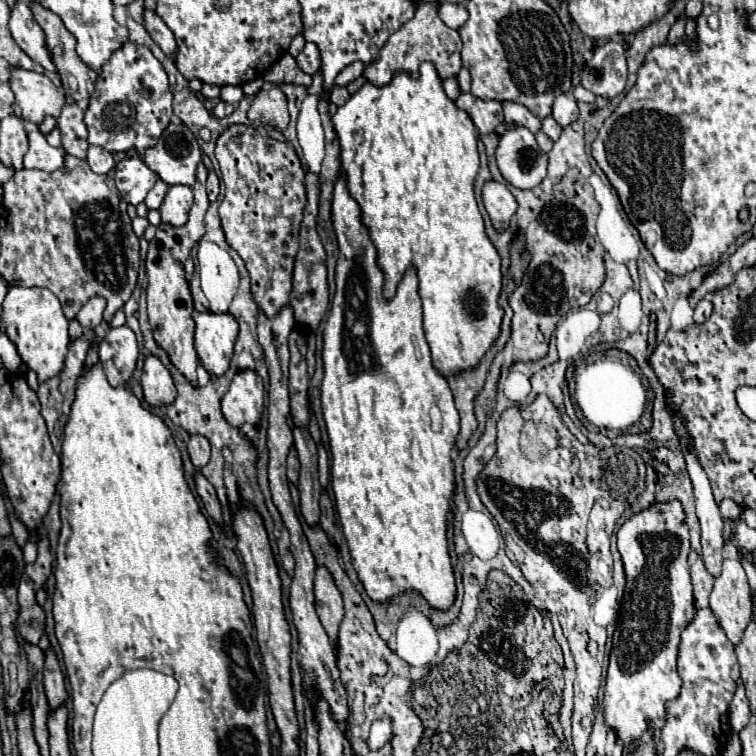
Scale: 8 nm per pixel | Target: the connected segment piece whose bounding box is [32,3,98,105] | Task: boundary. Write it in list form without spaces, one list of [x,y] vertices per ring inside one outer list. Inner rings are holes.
[[[32,3],[32,13],[38,21],[38,25],[46,33],[46,43],[52,51],[52,59],[58,67],[60,79],[62,79],[62,89],[66,95],[76,99],[78,105],[86,105],[88,97],[94,91],[94,83],[98,73],[92,67],[86,67],[82,59],[76,55],[76,39],[74,35],[64,27],[62,19],[54,15],[52,11],[44,9],[38,3]]]

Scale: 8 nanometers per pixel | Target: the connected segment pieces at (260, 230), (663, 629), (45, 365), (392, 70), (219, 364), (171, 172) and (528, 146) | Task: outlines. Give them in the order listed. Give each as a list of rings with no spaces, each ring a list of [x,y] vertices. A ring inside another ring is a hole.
[[[232,125],[218,137],[216,159],[220,163],[222,181],[226,185],[224,201],[220,203],[220,219],[222,219],[222,229],[226,233],[226,241],[230,243],[230,247],[238,251],[238,255],[246,263],[256,303],[260,305],[260,309],[264,309],[268,317],[274,317],[280,311],[280,307],[288,303],[288,293],[292,289],[292,267],[294,267],[294,257],[298,253],[302,209],[306,205],[302,163],[292,143],[276,141],[270,135],[248,125]]]
[[[678,501],[652,505],[642,513],[634,515],[630,521],[626,521],[616,533],[616,537],[618,537],[618,551],[626,567],[628,583],[610,653],[606,691],[604,691],[604,723],[616,733],[626,751],[636,751],[638,739],[642,739],[644,731],[658,733],[662,729],[662,723],[666,723],[666,703],[668,699],[678,699],[678,691],[682,687],[682,679],[678,675],[678,639],[682,639],[680,637],[682,627],[690,623],[696,611],[692,599],[690,571],[686,563],[690,553],[690,541],[682,505]]]
[[[10,287],[2,303],[2,321],[6,327],[6,335],[16,345],[22,363],[36,373],[38,383],[44,383],[46,379],[52,379],[54,375],[58,375],[58,371],[62,371],[70,337],[68,319],[62,313],[56,295],[42,287]]]
[[[422,3],[416,9],[414,19],[410,19],[408,23],[402,25],[402,29],[398,29],[394,35],[390,35],[388,43],[380,49],[380,59],[372,65],[368,65],[362,73],[362,77],[366,77],[368,83],[374,83],[376,87],[382,87],[386,83],[390,83],[390,79],[398,73],[398,71],[406,71],[408,75],[414,75],[414,79],[418,77],[418,67],[424,61],[434,63],[438,77],[450,79],[456,77],[462,61],[460,61],[460,49],[462,49],[462,41],[456,29],[446,27],[440,19],[438,19],[438,7],[440,3]]]
[[[194,311],[194,323],[196,323],[194,347],[200,357],[200,363],[210,375],[222,377],[228,371],[234,345],[238,339],[236,319],[228,313],[214,315],[210,311],[206,313]]]
[[[170,123],[156,147],[144,153],[144,163],[166,185],[188,185],[196,181],[196,165],[202,161],[202,149],[186,125]]]
[[[506,129],[496,149],[496,161],[502,177],[518,189],[534,189],[546,177],[546,153],[536,145],[534,135],[524,129]]]

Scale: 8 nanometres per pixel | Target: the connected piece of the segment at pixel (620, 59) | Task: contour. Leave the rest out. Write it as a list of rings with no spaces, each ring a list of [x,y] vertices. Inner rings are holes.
[[[608,41],[594,51],[592,63],[584,69],[582,87],[594,95],[614,99],[626,85],[626,55],[620,43]]]

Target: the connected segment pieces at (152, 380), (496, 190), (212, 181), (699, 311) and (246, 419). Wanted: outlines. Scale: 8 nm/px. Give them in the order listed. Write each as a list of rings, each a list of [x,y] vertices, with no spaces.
[[[146,357],[144,373],[142,373],[142,391],[148,407],[162,407],[174,403],[176,387],[170,377],[170,371],[156,357]]]
[[[486,181],[482,187],[482,201],[494,227],[498,231],[504,231],[518,207],[512,193],[498,181]]]
[[[210,171],[210,173],[208,173],[206,189],[208,189],[208,199],[210,199],[210,201],[216,201],[218,191],[220,191],[220,181],[218,181],[218,177],[216,177],[216,173],[214,173],[214,171]]]
[[[706,297],[706,299],[702,299],[702,301],[696,305],[696,309],[694,309],[694,321],[696,321],[696,323],[704,323],[710,315],[712,315],[712,301]]]
[[[240,371],[240,373],[236,373],[236,377],[230,383],[230,389],[222,397],[222,413],[224,413],[226,421],[232,427],[238,427],[238,429],[242,425],[246,425],[246,423],[256,427],[256,423],[260,421],[262,409],[264,409],[264,385],[262,385],[262,379],[258,377],[258,373],[256,371]]]

